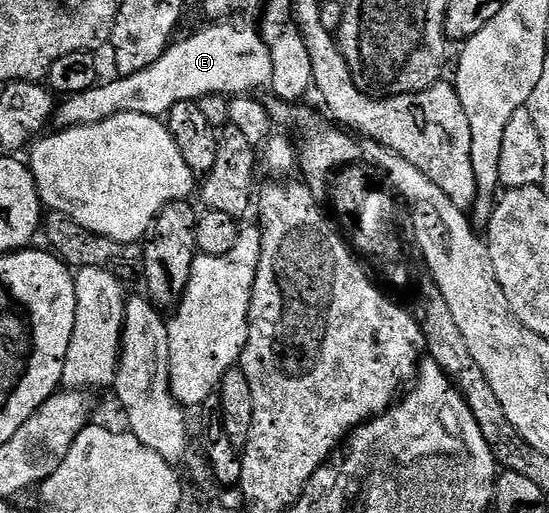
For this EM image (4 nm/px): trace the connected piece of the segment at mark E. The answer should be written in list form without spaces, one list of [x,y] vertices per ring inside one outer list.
[[[215,22],[188,40],[180,39],[153,66],[137,74],[119,76],[108,84],[99,82],[94,88],[68,95],[58,107],[53,124],[56,129],[89,126],[105,122],[117,114],[145,114],[163,118],[173,106],[186,100],[198,102],[207,95],[234,98],[254,93],[254,88],[266,89],[271,82],[273,62],[270,50],[255,28],[238,28],[235,22]]]

